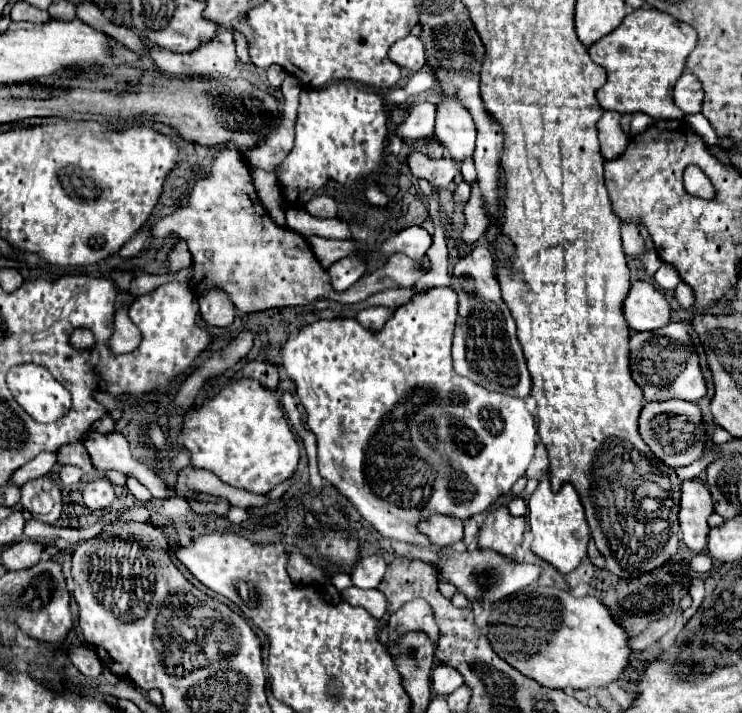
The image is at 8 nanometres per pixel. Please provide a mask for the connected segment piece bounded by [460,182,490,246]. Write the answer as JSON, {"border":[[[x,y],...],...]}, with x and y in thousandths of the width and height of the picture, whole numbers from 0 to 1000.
{"border":[[[644,255],[636,258],[636,272],[633,272],[633,281],[628,283],[625,303],[628,303],[628,317],[620,328],[620,337],[628,339],[631,345],[642,345],[660,314],[660,306],[650,286],[650,269],[644,264]]]}

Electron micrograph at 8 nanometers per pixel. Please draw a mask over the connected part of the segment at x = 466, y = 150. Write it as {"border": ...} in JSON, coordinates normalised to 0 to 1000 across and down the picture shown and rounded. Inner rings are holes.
{"border":[[[593,140],[588,146],[588,182],[590,199],[604,208],[604,216],[623,230],[623,224],[639,216],[642,177],[633,157],[617,140]]]}

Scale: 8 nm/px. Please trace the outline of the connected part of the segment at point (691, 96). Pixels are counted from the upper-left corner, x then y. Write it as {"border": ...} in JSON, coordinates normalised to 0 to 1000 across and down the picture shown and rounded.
{"border":[[[922,101],[908,121],[911,149],[916,149],[922,160],[938,160],[946,151],[946,140],[949,140],[949,126],[943,112],[935,104]]]}

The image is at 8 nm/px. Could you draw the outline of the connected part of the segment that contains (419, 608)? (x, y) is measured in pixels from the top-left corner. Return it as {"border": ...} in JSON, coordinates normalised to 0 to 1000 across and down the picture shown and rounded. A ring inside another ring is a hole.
{"border":[[[555,842],[544,847],[523,870],[523,898],[534,900],[542,889],[571,886],[582,900],[590,900],[593,884],[585,870],[585,858],[574,842]]]}

